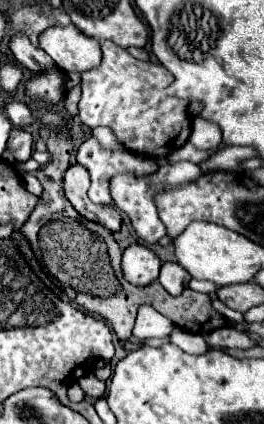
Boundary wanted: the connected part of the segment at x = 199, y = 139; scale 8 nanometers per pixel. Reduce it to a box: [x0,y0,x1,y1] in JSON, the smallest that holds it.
[189,118,221,150]

